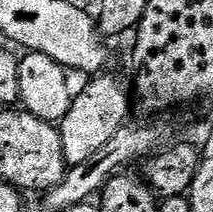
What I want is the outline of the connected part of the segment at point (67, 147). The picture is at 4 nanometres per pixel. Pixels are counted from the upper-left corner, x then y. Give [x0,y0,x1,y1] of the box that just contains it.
[58,72,129,166]

